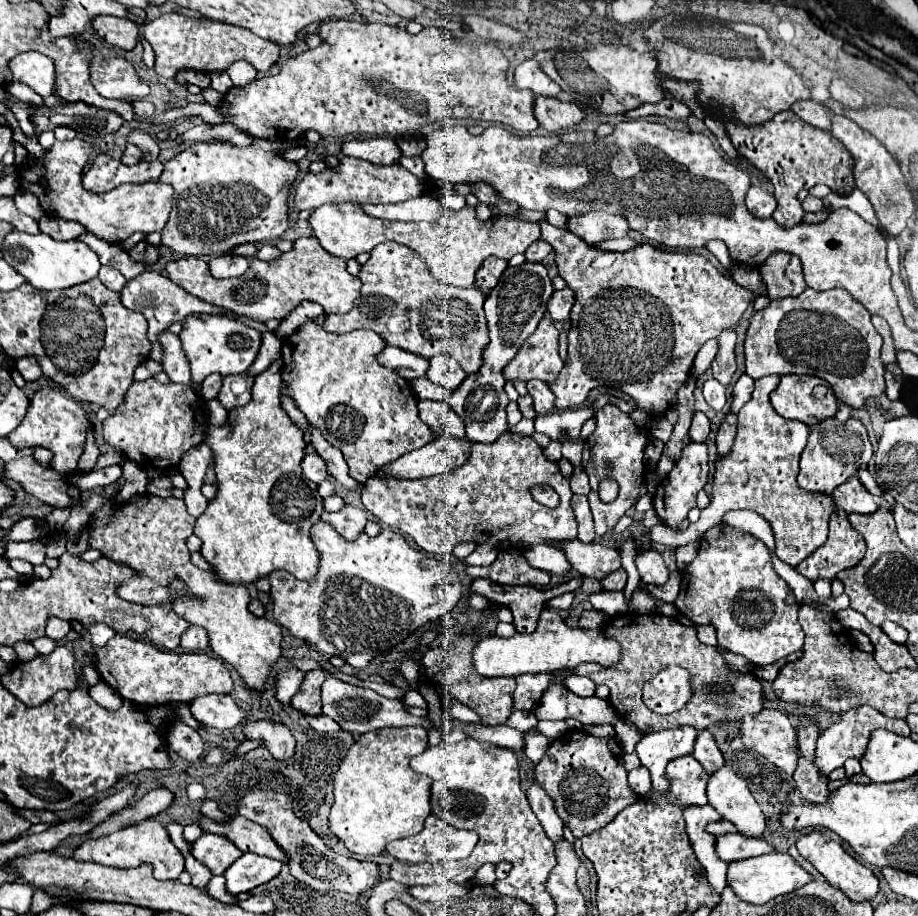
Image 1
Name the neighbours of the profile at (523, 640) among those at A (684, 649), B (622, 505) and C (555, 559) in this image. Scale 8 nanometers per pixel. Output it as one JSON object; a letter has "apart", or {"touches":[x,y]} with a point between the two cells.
{"A":{"touches":[597,661]},"B":"apart","C":"apart"}

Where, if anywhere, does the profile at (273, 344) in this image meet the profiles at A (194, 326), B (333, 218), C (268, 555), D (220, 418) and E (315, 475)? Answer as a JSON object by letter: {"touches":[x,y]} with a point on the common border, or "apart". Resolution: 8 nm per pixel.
{"A":{"touches":[257,353]},"B":"apart","C":{"touches":[267,369]},"D":"apart","E":"apart"}

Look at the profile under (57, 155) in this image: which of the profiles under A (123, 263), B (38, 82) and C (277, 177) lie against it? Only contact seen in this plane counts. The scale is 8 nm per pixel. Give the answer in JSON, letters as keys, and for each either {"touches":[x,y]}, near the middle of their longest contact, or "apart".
{"A":{"touches":[103,239]},"B":"apart","C":{"touches":[171,201]}}

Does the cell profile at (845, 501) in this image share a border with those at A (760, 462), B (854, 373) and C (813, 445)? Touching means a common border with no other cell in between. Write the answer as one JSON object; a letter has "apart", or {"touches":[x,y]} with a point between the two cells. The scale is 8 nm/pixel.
{"A":{"touches":[834,501]},"B":"apart","C":{"touches":[841,483]}}

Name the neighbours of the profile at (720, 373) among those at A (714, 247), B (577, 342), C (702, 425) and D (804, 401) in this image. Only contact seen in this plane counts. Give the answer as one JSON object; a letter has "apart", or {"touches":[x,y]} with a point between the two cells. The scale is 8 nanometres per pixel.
{"A":"apart","B":{"touches":[724,330]},"C":"apart","D":"apart"}

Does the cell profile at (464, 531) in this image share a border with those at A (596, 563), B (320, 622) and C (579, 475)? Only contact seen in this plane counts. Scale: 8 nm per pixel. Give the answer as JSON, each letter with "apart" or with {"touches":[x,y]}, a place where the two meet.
{"A":{"touches":[562,539]},"B":{"touches":[425,551]},"C":{"touches":[570,487]}}

